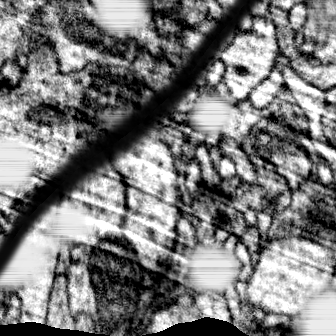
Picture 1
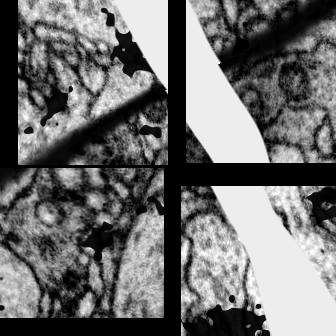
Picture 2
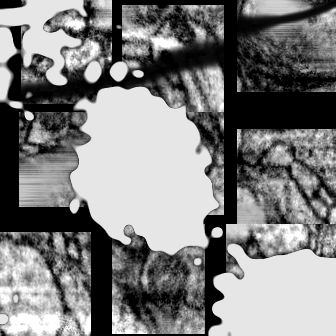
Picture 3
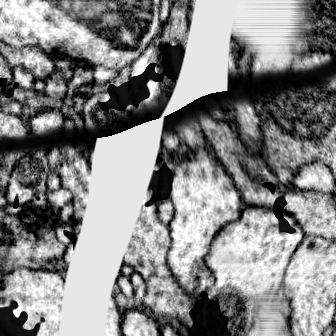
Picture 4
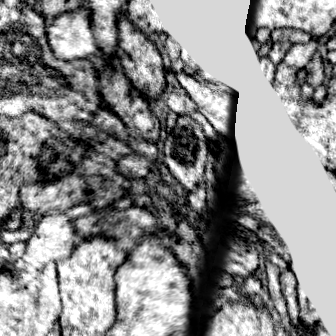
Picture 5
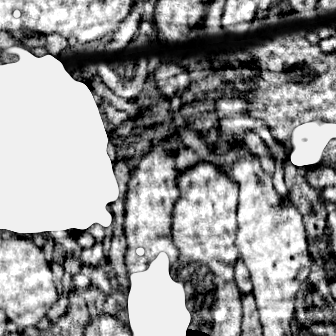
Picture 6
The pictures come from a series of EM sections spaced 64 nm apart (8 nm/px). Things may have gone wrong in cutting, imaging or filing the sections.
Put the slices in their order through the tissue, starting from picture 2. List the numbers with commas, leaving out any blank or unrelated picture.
2, 5, 6, 1, 4, 3

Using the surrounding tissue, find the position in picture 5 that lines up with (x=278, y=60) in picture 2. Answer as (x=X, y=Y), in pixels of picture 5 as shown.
(x=85, y=135)

